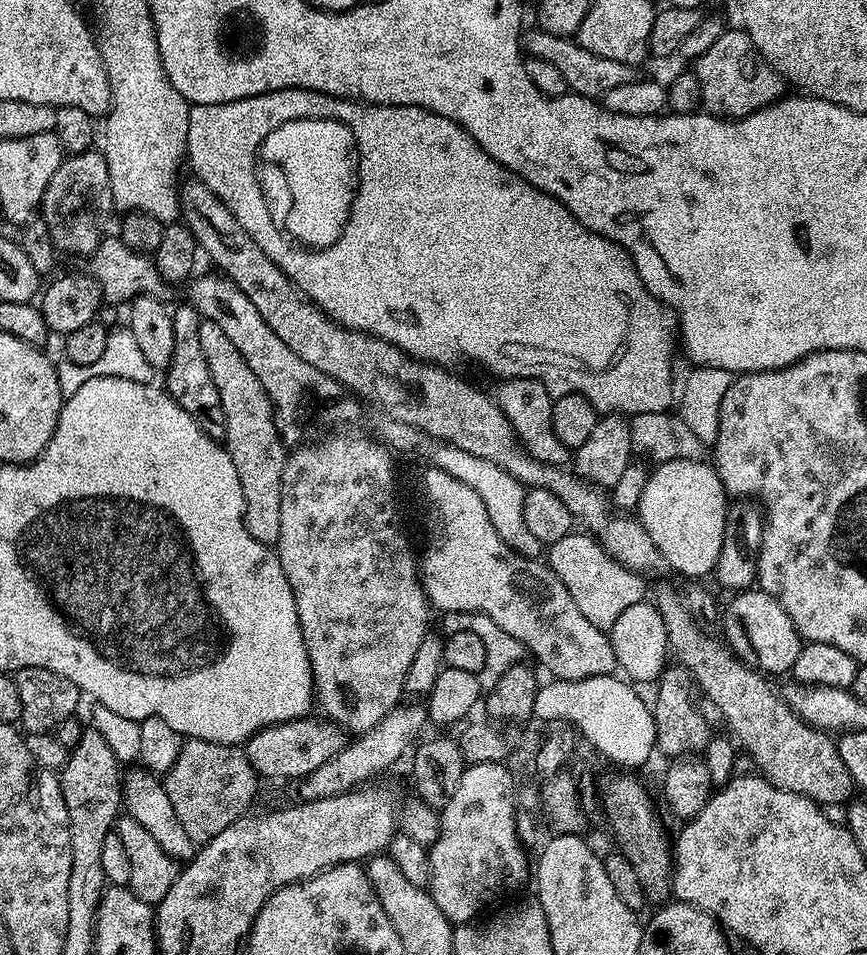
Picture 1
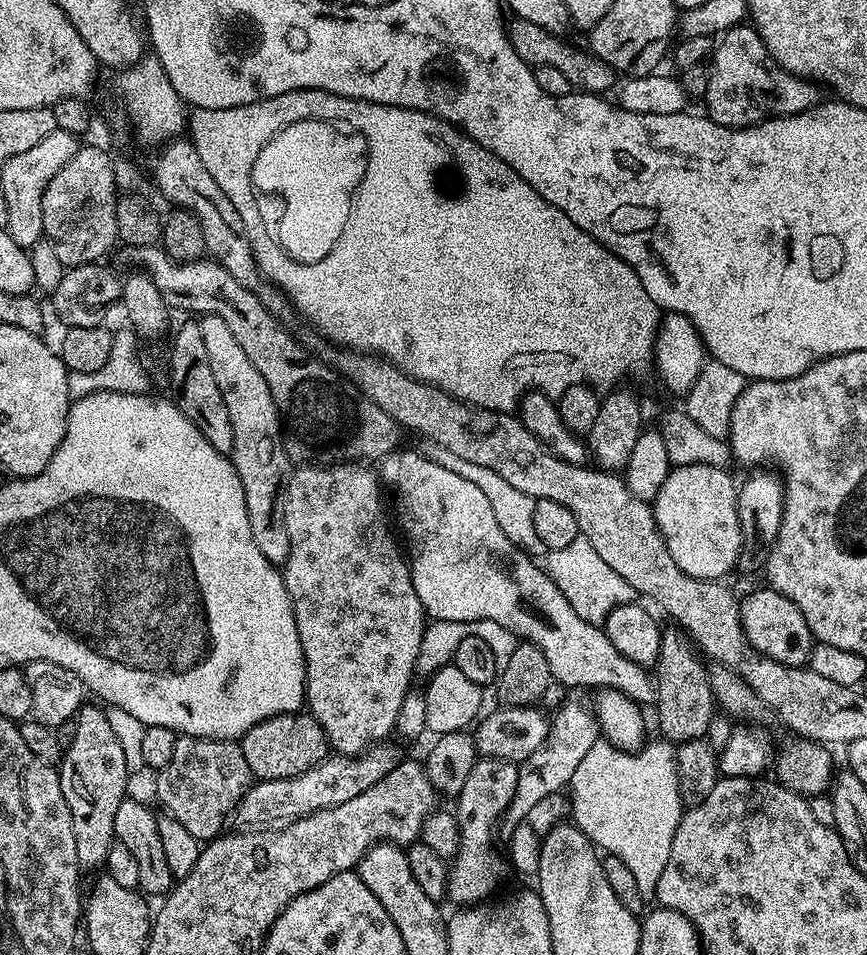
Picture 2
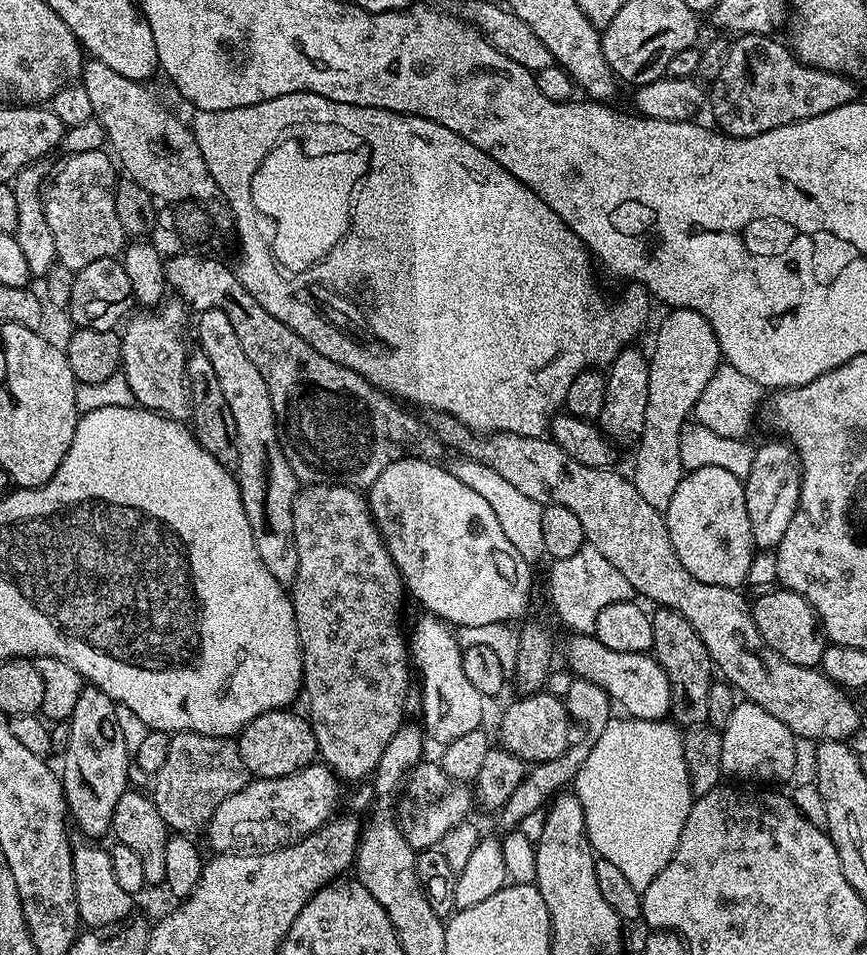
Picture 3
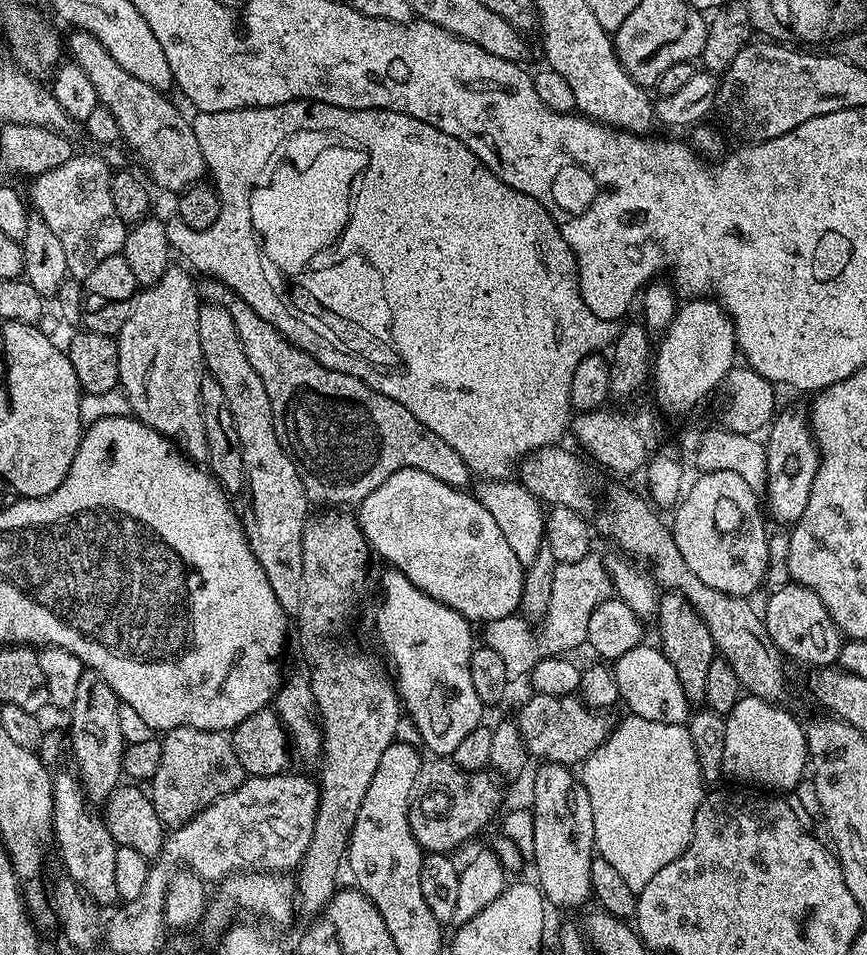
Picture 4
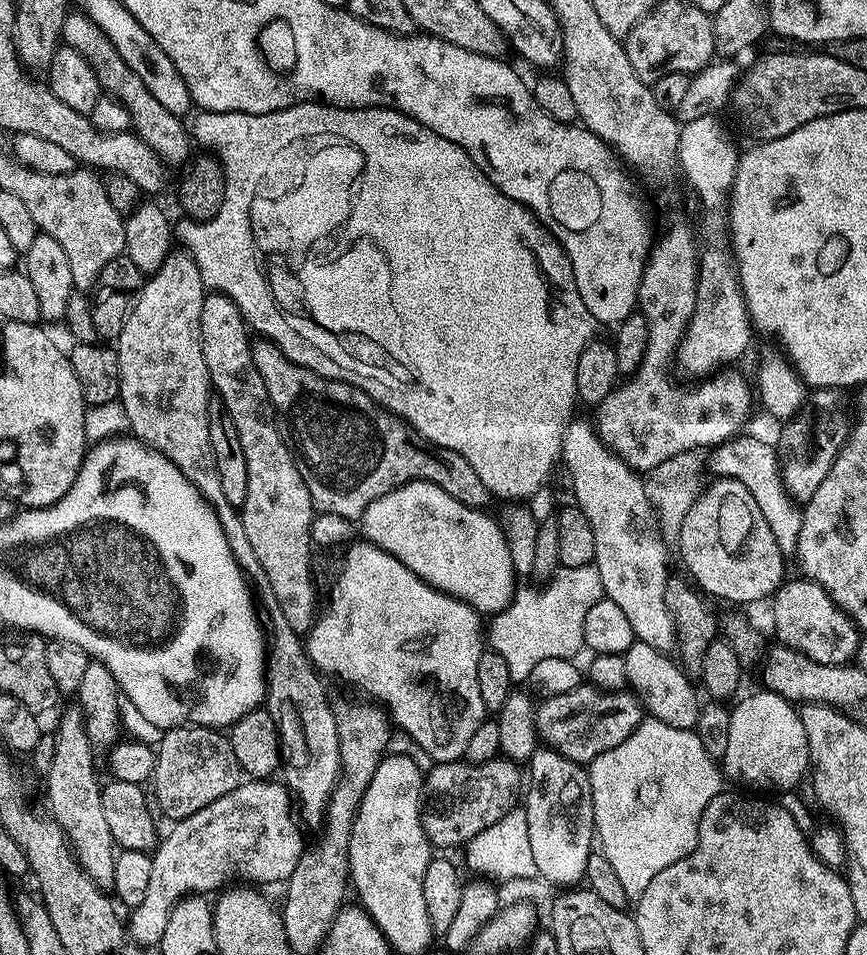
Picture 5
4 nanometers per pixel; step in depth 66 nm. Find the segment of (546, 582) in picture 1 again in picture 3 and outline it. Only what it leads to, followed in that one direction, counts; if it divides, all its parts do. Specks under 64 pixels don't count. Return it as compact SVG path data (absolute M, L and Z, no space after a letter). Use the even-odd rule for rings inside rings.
M411 454L403 456L390 462L366 492L368 509L376 519L376 528L388 547L394 566L404 579L407 595L411 599L413 596L425 613L437 616L457 629L519 621L532 600L530 564L510 544L486 499L460 482L444 464L436 463L440 462ZM573 635L573 640L568 644L568 664L572 667L573 677L598 682L608 692L609 701L621 704L627 715L633 720L662 720L672 710L672 687L670 678L666 678L666 670L656 661L656 657L648 652L620 653L610 650L596 639L595 635Z

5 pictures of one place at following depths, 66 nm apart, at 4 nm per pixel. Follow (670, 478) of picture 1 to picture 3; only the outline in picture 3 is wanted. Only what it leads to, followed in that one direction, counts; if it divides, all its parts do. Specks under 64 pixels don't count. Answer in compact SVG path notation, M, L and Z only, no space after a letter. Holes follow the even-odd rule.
M722 466L691 469L678 482L663 513L670 542L674 542L674 550L682 566L686 566L698 582L734 589L741 587L740 583L752 568L754 553L750 514L746 512L746 494L741 477L730 474L730 470L722 470Z

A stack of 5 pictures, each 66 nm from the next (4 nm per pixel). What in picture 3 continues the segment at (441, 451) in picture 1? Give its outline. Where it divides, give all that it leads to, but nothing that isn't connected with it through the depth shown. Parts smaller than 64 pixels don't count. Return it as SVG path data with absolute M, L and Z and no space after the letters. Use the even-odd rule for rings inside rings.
M456 458L456 461L452 464L449 463L448 469L460 482L465 483L466 486L470 486L472 490L477 491L493 507L494 514L497 515L498 522L501 523L502 532L509 539L510 544L522 554L525 561L532 564L540 556L543 557L545 555L541 518L543 505L534 502L526 494L519 493L497 471L485 466L485 464L478 463L476 460Z

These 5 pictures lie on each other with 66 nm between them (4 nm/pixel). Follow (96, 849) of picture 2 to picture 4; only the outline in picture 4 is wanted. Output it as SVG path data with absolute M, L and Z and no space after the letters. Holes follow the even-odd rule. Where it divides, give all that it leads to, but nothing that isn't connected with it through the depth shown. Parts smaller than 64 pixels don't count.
M86 670L78 682L78 691L70 709L70 756L76 759L75 771L84 787L84 794L93 805L103 805L108 795L121 783L124 771L124 750L126 741L122 725L118 722L120 700L110 690L110 682L102 674Z

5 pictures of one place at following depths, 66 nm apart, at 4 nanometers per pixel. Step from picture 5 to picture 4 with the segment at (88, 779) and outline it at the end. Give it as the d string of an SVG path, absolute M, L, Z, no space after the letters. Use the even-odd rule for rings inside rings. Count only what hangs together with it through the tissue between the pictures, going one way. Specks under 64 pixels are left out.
M57 771L52 777L54 814L52 834L55 847L60 847L60 860L64 863L67 879L73 880L98 906L115 905L118 897L114 886L114 854L118 847L110 834L103 815L94 810L75 771Z

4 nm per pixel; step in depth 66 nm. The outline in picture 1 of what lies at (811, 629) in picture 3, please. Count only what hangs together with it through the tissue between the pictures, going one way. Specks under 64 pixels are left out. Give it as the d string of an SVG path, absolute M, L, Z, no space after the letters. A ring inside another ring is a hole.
M756 586L735 593L731 599L724 612L722 636L737 660L769 677L791 673L794 662L798 662L802 641L798 630L794 630L794 622L790 622L790 614L778 606L773 596Z

